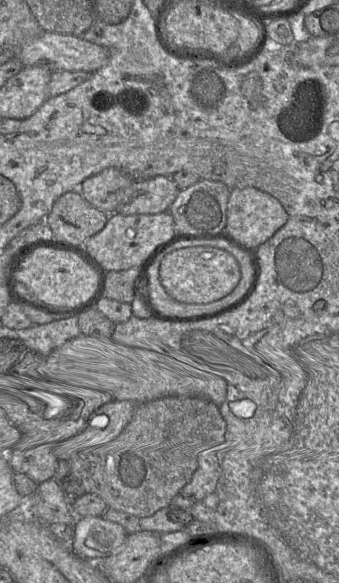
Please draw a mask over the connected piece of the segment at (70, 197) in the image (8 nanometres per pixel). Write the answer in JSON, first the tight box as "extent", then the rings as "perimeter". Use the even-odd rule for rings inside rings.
{"extent":[44,189,109,245],"perimeter":[[[77,189],[61,195],[44,222],[50,229],[51,237],[83,245],[104,228],[109,216],[89,204]]]}

